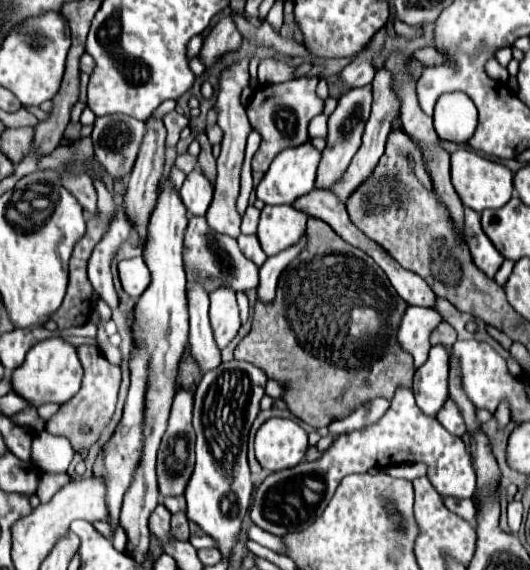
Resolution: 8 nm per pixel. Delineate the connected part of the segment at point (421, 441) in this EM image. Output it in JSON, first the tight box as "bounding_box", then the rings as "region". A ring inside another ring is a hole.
{"bounding_box":[250,387,476,535],"region":[[[398,387],[388,413],[378,423],[338,435],[316,461],[302,461],[296,467],[270,473],[258,487],[256,499],[252,499],[250,519],[272,535],[302,531],[322,515],[346,475],[366,473],[374,465],[388,467],[404,463],[424,463],[428,467],[428,479],[440,495],[474,497],[476,469],[462,439],[448,433],[436,417],[424,415],[408,387]]]}

